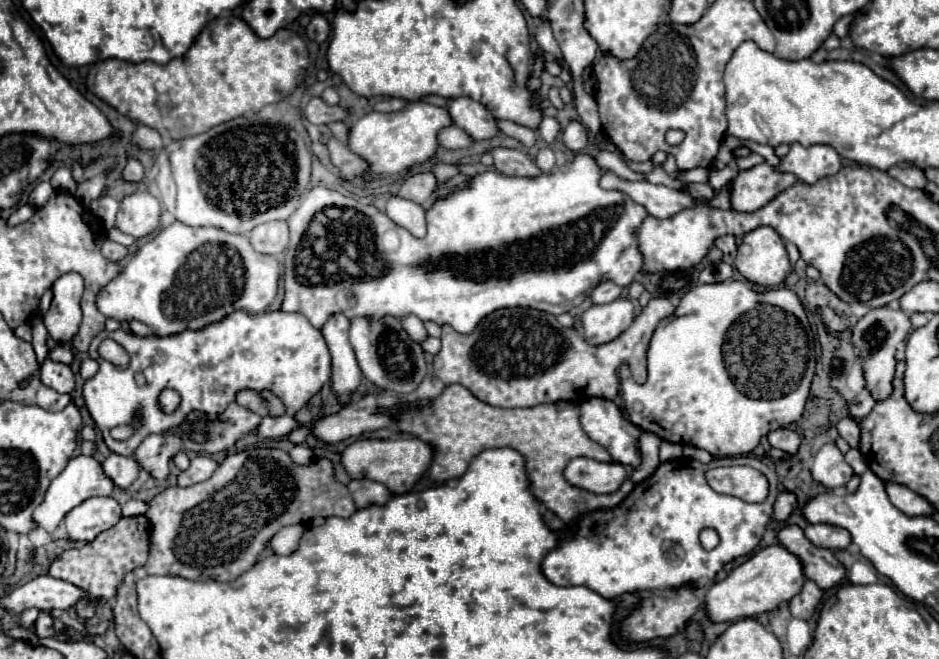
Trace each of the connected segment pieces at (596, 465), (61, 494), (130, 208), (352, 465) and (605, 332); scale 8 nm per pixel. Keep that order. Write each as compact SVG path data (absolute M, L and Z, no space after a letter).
M576 457L566 465L564 479L590 493L612 493L626 479L626 469L620 463L600 463L588 457Z
M78 455L78 457L72 457L66 465L66 469L50 483L46 495L44 495L44 501L34 509L32 513L32 521L36 523L36 527L42 527L46 529L48 533L53 535L56 539L62 539L68 537L67 531L64 526L64 519L66 513L70 509L74 509L76 505L80 505L82 501L90 499L90 497L104 497L104 495L110 495L114 489L114 483L102 473L102 465L92 459L92 457L86 457L86 455Z
M138 191L138 193L132 193L132 195L124 197L120 205L124 205L124 207L116 215L116 229L120 229L122 233L128 233L132 237L146 237L146 235L150 235L158 227L158 221L160 221L160 201L154 195Z
M394 437L394 439L362 439L350 443L342 451L342 465L350 479L370 479L384 483L392 493L406 493L426 473L430 465L430 445L416 437Z
M628 299L606 303L606 307L592 305L582 315L584 339L590 345L610 343L630 327L632 319L634 319L634 307Z

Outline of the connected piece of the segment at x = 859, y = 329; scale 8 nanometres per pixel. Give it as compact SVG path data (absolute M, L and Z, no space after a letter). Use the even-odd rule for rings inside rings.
M870 309L852 329L852 345L858 349L858 357L864 369L866 389L870 391L874 401L884 401L892 395L892 381L896 369L896 345L906 339L910 333L910 319L902 309Z

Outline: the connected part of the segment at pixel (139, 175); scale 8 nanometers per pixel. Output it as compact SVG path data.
M130 157L122 169L122 177L128 183L140 183L144 179L144 165L138 159Z

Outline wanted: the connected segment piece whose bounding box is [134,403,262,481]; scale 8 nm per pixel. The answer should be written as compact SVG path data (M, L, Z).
M232 403L230 409L226 411L226 421L224 417L216 417L216 419L208 419L202 413L190 413L186 417L186 421L182 423L182 429L170 429L166 433L160 435L150 435L146 437L140 447L134 453L134 459L138 463L140 469L148 471L154 479L164 481L170 473L170 461L174 459L176 453L180 451L194 451L194 453L218 453L224 451L228 447L232 447L240 437L244 437L246 433L252 433L258 425L260 425L260 417L244 407L240 407L238 403Z

